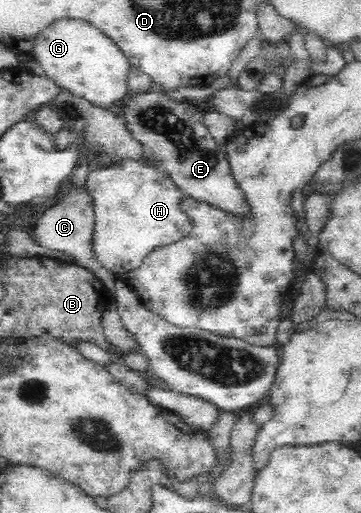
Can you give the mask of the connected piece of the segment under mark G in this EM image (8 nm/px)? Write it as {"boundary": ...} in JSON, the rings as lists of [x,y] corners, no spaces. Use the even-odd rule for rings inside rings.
{"boundary":[[[67,18],[54,21],[36,35],[29,49],[45,75],[75,97],[107,108],[113,104],[120,105],[128,95],[129,60],[112,39],[87,21]]]}

